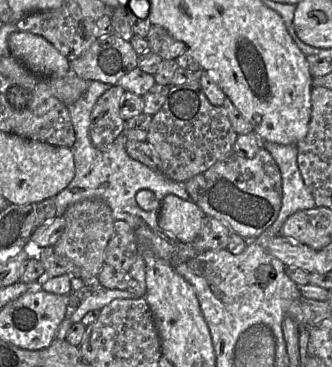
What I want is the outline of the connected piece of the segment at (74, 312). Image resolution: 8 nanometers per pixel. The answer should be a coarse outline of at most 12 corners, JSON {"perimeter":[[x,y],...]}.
{"perimeter":[[95,287],[76,308],[67,307],[72,323],[82,322],[91,310],[101,310],[114,299],[133,299],[128,290]]}

